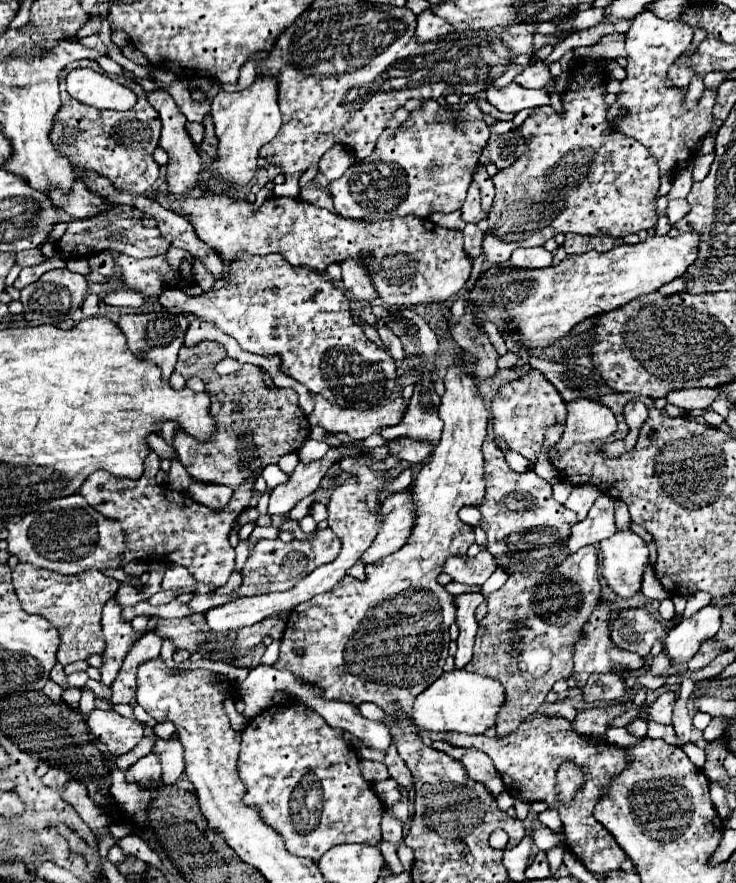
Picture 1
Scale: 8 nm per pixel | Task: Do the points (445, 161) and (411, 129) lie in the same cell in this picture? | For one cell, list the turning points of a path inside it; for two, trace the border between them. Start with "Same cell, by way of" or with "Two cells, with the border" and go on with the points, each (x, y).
Same cell, by way of (427, 144)

